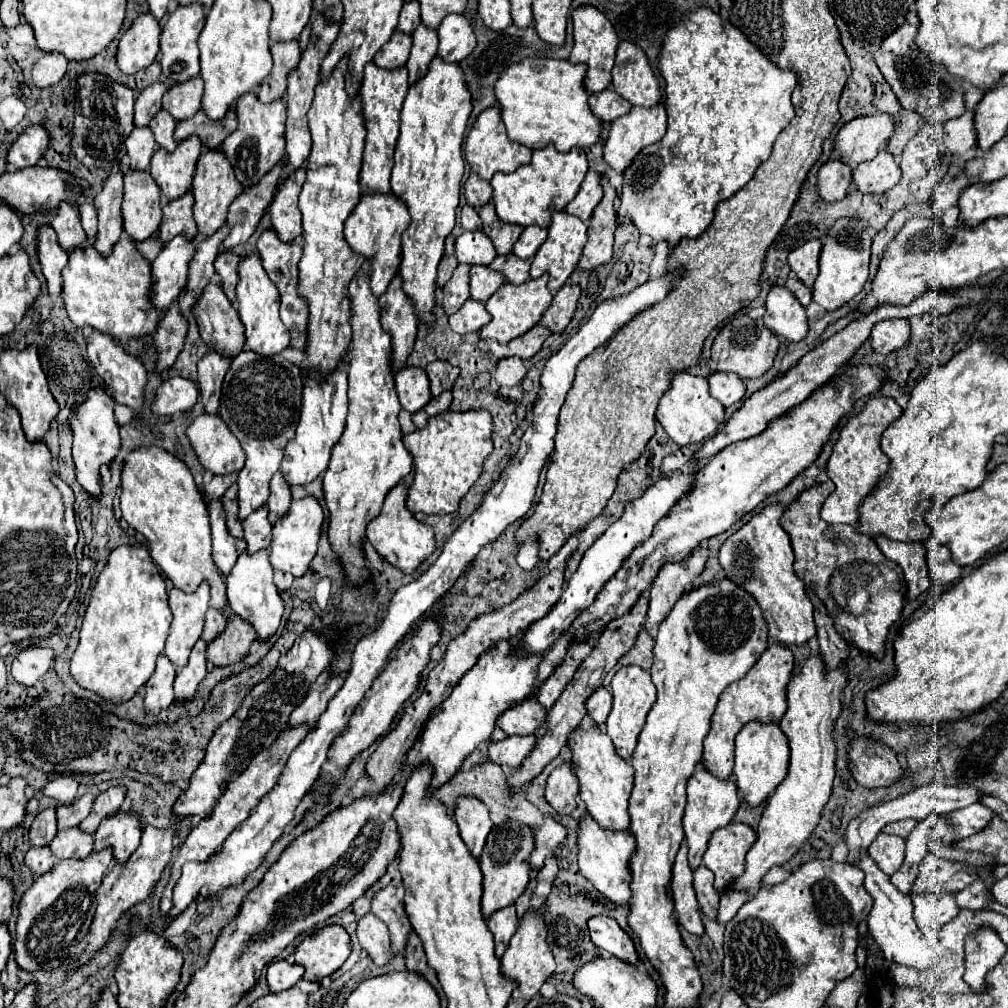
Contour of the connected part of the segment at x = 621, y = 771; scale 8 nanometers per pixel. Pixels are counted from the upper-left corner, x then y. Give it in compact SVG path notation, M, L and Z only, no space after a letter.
M576 727L572 735L568 735L568 745L572 749L572 771L576 771L580 783L578 795L586 803L588 813L600 823L600 827L610 827L618 831L628 829L628 799L634 785L632 765L616 755L612 739L604 731L600 731L600 727L592 727L588 731Z

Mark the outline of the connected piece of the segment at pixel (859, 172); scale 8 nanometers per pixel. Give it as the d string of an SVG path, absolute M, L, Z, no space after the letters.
M878 151L872 161L864 161L854 167L852 181L862 193L884 193L900 181L900 167L888 151Z

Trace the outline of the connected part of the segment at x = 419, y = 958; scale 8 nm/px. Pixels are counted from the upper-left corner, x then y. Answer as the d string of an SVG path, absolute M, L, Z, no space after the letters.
M412 931L410 937L408 937L408 945L406 945L406 967L408 971L414 971L418 975L422 975L434 989L436 993L440 995L440 983L436 979L436 971L432 971L432 967L426 963L426 953L422 949L422 943L420 943L420 937Z

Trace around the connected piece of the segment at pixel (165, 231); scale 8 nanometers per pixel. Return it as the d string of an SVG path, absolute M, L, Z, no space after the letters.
M188 191L184 197L172 203L166 203L162 207L164 217L158 231L158 239L162 243L172 241L176 235L186 235L186 239L194 239L198 235L196 223L192 219L192 205L194 205L194 199L192 199L192 193Z

